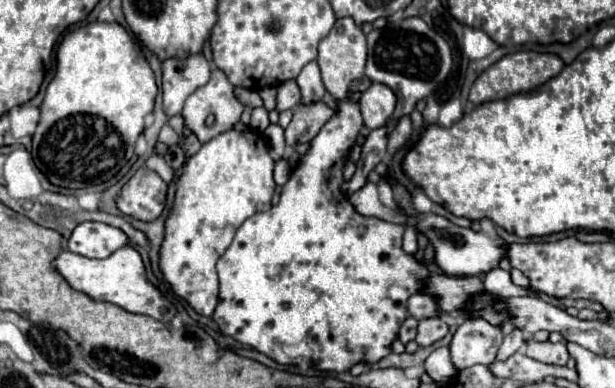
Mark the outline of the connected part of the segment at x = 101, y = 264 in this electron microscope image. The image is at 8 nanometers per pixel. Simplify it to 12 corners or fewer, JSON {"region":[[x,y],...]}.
{"region":[[131,245],[107,259],[65,249],[53,267],[73,289],[169,323],[173,303]]}

